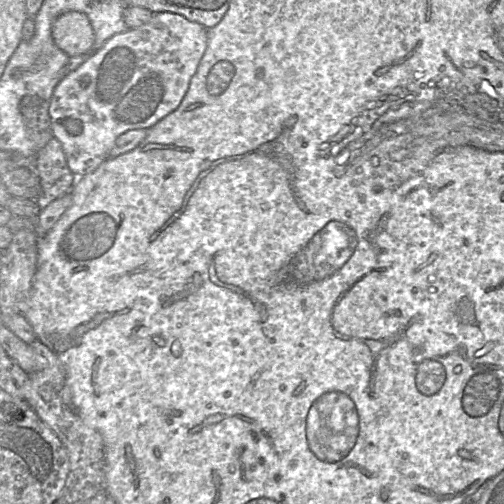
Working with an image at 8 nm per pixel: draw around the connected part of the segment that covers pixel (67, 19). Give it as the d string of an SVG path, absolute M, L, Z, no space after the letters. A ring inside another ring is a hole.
M68 11L52 24L52 36L56 46L69 56L94 52L95 33L86 14Z

